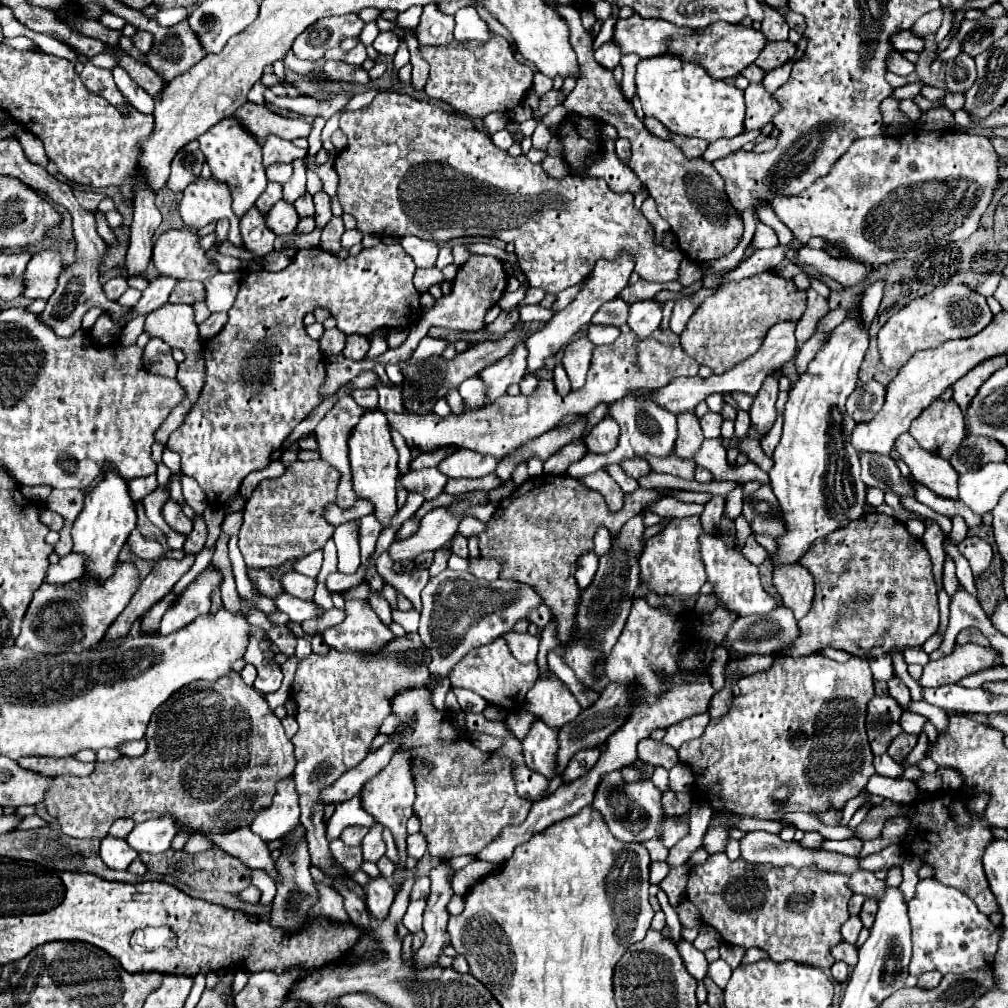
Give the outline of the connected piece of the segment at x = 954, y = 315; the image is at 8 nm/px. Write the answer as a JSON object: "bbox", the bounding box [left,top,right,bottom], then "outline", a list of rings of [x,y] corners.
{"bbox":[879,284,993,368],"outline":[[[945,284],[935,292],[911,300],[899,314],[893,314],[889,322],[879,330],[879,354],[887,368],[901,368],[917,350],[937,348],[953,338],[967,338],[981,332],[993,314],[985,302],[985,296],[975,294],[967,286]]]}

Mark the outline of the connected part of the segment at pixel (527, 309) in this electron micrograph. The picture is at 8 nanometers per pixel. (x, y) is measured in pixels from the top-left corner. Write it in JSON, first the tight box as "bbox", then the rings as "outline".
{"bbox":[520,304,555,321],"outline":[[[540,304],[526,305],[520,308],[520,320],[529,321],[548,321],[555,312],[551,309],[544,308]]]}

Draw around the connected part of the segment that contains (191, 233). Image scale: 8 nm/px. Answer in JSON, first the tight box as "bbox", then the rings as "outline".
{"bbox":[151,228,217,282],"outline":[[[195,228],[163,232],[157,238],[151,260],[161,276],[171,276],[177,280],[203,282],[217,274],[213,264],[207,260],[205,250],[199,248]]]}

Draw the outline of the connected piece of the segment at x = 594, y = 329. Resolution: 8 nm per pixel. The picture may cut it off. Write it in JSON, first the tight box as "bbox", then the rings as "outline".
{"bbox":[587,324,621,346],"outline":[[[591,324],[587,337],[595,346],[612,344],[621,334],[619,328],[609,325]]]}

